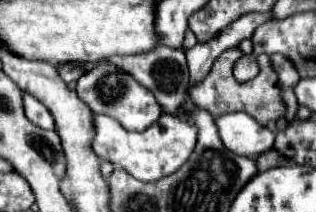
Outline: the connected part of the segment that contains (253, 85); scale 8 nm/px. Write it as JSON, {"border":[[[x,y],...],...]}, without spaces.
{"border":[[[238,46],[230,48],[228,52],[220,54],[220,58],[214,62],[210,74],[192,88],[192,100],[206,108],[214,118],[220,116],[220,114],[226,114],[226,112],[246,112],[250,114],[258,124],[268,124],[272,120],[278,120],[286,114],[286,104],[284,104],[284,98],[282,98],[282,86],[278,82],[278,74],[272,70],[272,64],[268,60],[268,56],[260,54],[258,56],[258,66],[260,66],[260,72],[258,72],[258,78],[252,78],[248,82],[238,82],[232,74],[232,68],[236,64],[238,58],[242,58],[242,50]]]}

